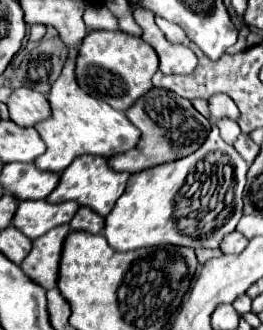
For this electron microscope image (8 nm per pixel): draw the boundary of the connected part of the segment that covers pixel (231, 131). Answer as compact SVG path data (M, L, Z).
M219 119L217 127L219 127L219 131L221 131L221 137L223 137L225 143L229 143L229 145L233 145L235 139L241 135L241 127L239 127L233 119Z

